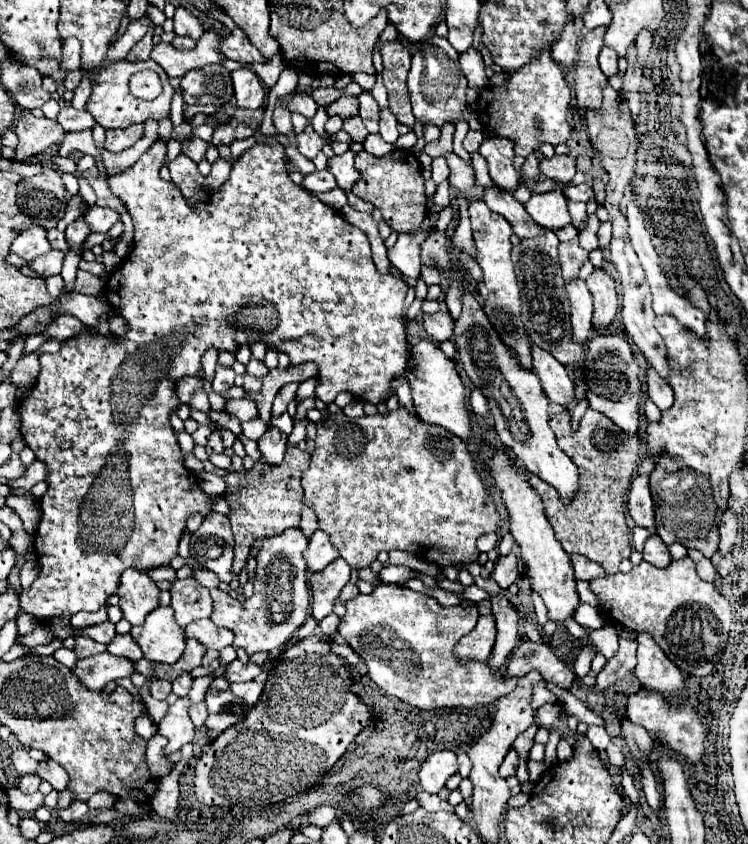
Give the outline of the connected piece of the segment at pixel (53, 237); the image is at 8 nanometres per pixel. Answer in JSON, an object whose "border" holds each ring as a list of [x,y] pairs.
{"border":[[[51,229],[51,231],[49,231],[49,243],[51,243],[53,249],[65,251],[65,253],[67,253],[67,249],[69,249],[69,243],[67,243],[67,239],[65,239],[65,233],[61,233],[61,231],[57,231],[57,229]]]}

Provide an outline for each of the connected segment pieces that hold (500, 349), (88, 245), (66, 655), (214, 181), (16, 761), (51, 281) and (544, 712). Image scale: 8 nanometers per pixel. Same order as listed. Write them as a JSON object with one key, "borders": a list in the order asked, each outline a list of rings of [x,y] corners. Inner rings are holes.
{"borders":[[[[469,285],[463,293],[463,311],[455,321],[451,341],[459,351],[459,359],[465,373],[475,383],[475,387],[481,389],[487,397],[491,413],[495,417],[495,429],[503,445],[513,449],[517,459],[521,459],[531,473],[553,485],[559,495],[569,501],[575,493],[579,477],[577,467],[559,449],[555,435],[549,427],[549,399],[543,393],[537,375],[533,371],[527,371],[519,363],[517,355],[503,343],[499,333],[495,333],[493,325],[489,323],[489,317],[485,315],[477,299],[471,295]]],[[[92,233],[81,247],[81,252],[92,249],[95,245],[101,245],[104,240],[110,240],[114,245],[119,242],[119,238],[111,238],[107,234]]],[[[57,649],[55,653],[53,653],[53,657],[59,661],[59,663],[63,663],[65,667],[69,667],[69,669],[73,669],[75,667],[75,661],[77,661],[77,657],[73,657],[73,653],[69,651],[69,649]]],[[[219,157],[219,159],[213,163],[211,173],[207,175],[209,187],[211,187],[213,191],[217,191],[217,189],[227,181],[229,171],[231,171],[231,159],[221,159],[221,157]]],[[[13,749],[11,763],[19,771],[19,775],[33,775],[39,771],[39,761],[31,759],[25,749]]],[[[61,275],[47,277],[47,279],[45,279],[45,283],[47,283],[47,291],[49,291],[49,295],[51,295],[53,299],[57,299],[57,297],[65,291],[65,281],[63,281],[63,277],[61,277]]],[[[545,703],[543,707],[539,707],[535,711],[535,717],[539,721],[541,727],[551,727],[557,723],[557,717],[559,717],[559,709],[555,707],[555,703]]]]}

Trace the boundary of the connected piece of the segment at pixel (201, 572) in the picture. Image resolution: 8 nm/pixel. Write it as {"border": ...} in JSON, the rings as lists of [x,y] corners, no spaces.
{"border":[[[193,569],[193,577],[203,585],[203,587],[207,587],[207,589],[211,589],[211,587],[217,587],[219,585],[219,577],[213,573],[213,571],[209,571],[209,569]]]}

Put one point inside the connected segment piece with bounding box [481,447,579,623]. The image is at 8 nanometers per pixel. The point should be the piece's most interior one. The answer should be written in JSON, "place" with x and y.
{"place":[547,564]}

